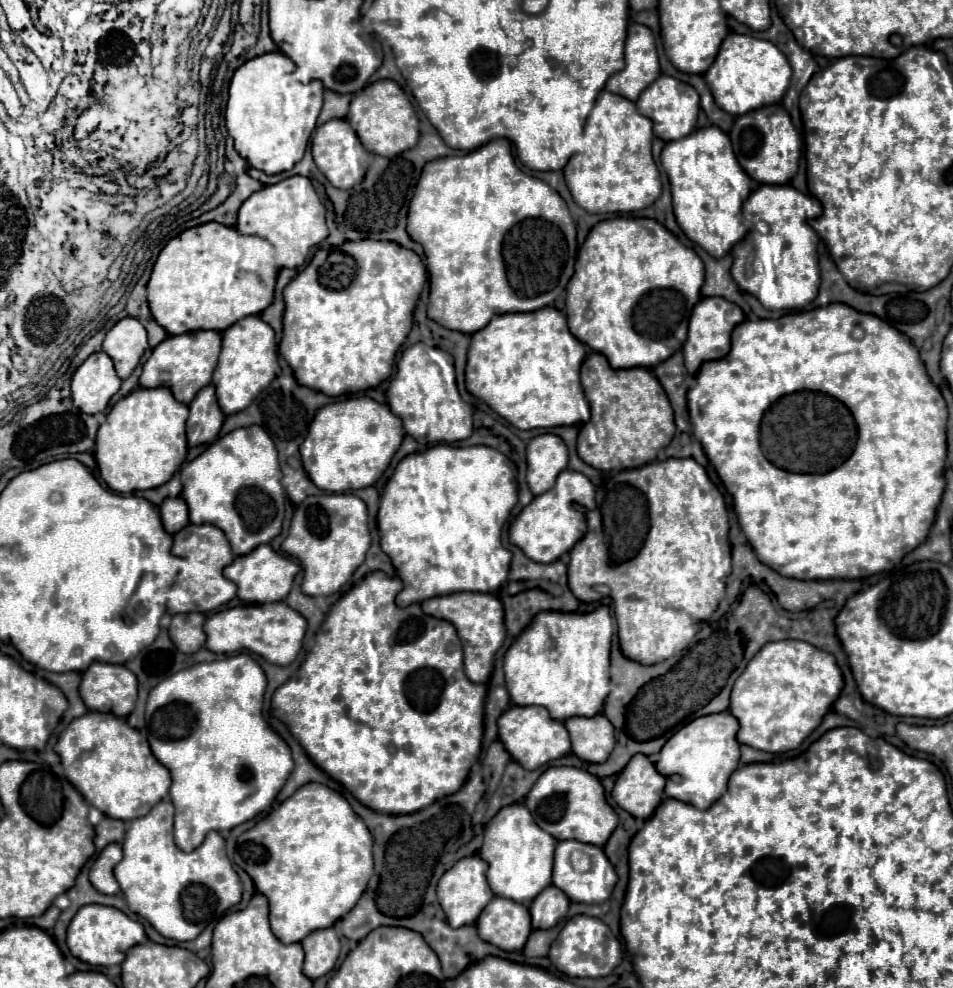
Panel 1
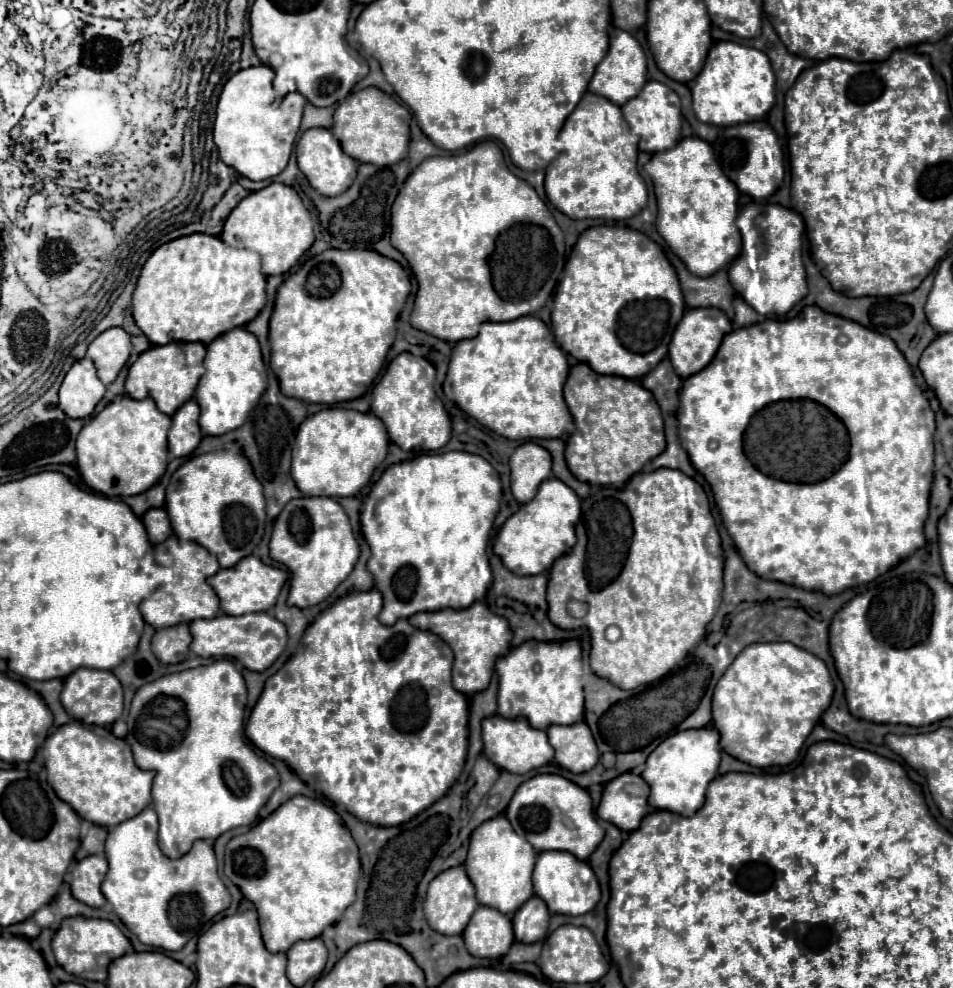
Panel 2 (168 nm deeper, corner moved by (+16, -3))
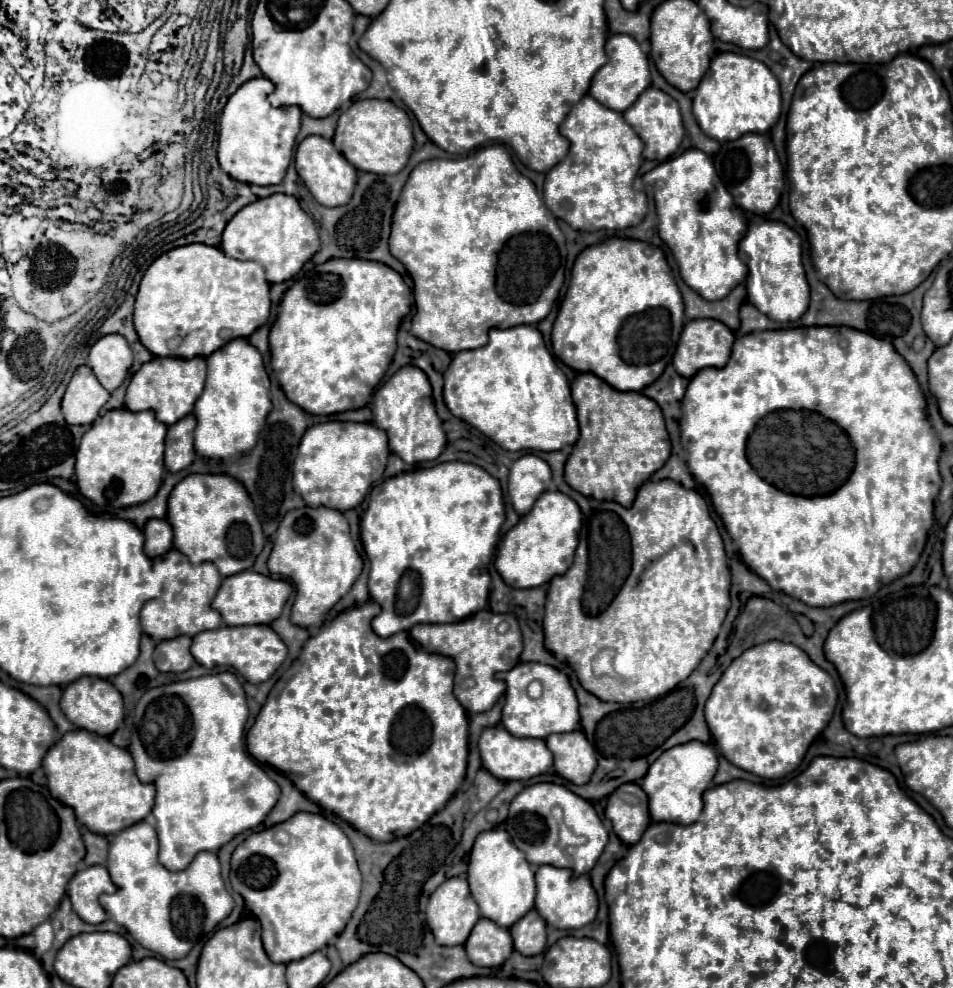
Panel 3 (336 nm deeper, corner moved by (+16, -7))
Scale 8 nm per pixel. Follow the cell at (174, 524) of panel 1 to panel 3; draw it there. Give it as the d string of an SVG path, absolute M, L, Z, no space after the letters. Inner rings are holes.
M150 519L144 525L144 553L154 559L172 549L172 527L166 519Z

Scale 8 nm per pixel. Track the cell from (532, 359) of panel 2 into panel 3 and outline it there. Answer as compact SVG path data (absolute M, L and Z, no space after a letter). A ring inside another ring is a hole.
M534 325L492 329L486 347L456 353L444 373L444 401L454 417L470 423L506 451L560 451L564 445L574 445L580 437L570 383L548 353L542 333Z

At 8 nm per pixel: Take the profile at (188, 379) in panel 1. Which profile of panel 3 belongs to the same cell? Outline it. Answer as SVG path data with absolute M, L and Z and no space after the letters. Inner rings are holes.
M154 357L144 363L140 371L130 379L125 395L125 407L128 411L154 411L156 419L164 425L174 425L180 417L192 413L196 397L200 397L206 381L206 361L202 357L194 359L176 359L176 357Z

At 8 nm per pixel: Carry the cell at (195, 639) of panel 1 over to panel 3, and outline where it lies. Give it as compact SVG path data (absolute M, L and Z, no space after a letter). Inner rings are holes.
M176 637L156 645L154 649L154 663L156 669L162 673L182 673L190 669L194 657L190 653L192 639L190 637Z

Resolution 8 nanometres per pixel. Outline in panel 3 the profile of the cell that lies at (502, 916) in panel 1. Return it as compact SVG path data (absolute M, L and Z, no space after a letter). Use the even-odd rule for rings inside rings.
M480 919L464 947L474 965L500 967L512 953L512 937L508 929L498 927L494 921Z

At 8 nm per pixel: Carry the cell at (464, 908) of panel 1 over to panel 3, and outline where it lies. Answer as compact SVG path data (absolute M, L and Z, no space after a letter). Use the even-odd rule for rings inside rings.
M464 875L452 877L448 881L444 881L430 897L428 901L428 909L426 909L426 917L428 917L428 927L432 929L432 935L436 939L438 945L464 945L464 941L468 939L468 933L472 931L472 925L476 925L476 921L480 919L480 911L476 901L470 895L468 889L468 881Z

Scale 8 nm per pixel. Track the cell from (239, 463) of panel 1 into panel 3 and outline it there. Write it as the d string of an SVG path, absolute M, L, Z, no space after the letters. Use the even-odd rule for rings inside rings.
M188 475L182 479L170 493L166 521L172 525L174 547L180 553L192 563L214 563L224 577L252 569L266 541L252 499L228 475Z

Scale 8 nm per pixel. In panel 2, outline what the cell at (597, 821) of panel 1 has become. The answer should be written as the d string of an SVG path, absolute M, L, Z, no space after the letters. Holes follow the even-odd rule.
M546 773L524 781L516 789L506 809L506 817L512 823L514 831L526 837L536 851L568 851L582 861L590 857L590 853L598 847L598 843L604 837L604 829L594 817L594 807L588 791L562 775ZM564 818L572 822L564 822Z

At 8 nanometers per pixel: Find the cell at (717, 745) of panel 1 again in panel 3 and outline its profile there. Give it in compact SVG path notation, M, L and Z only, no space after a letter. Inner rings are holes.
M690 741L678 747L664 751L648 769L646 777L642 779L642 789L648 793L648 809L652 821L666 821L678 825L692 825L700 819L702 813L702 793L712 785L714 773L714 747Z

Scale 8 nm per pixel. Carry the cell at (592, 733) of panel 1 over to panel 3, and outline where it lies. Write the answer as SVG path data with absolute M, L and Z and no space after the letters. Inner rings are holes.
M582 731L548 735L546 745L554 755L554 769L574 785L586 785L596 769L596 753Z

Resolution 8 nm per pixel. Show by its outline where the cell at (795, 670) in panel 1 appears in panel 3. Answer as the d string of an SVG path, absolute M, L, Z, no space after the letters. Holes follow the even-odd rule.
M768 641L746 649L730 663L720 681L714 685L704 707L704 715L710 735L716 737L716 743L730 763L764 779L780 779L800 765L810 743L830 723L836 701L838 693L834 679L824 669L814 665L802 649L792 643Z

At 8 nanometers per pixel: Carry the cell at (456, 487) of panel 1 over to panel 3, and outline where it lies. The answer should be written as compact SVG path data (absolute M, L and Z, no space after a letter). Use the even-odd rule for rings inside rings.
M440 463L430 469L394 475L374 486L360 523L362 545L370 559L368 591L382 609L372 621L374 633L386 639L398 631L410 631L418 623L456 623L486 609L491 583L488 565L495 555L502 523L500 483L472 463Z

